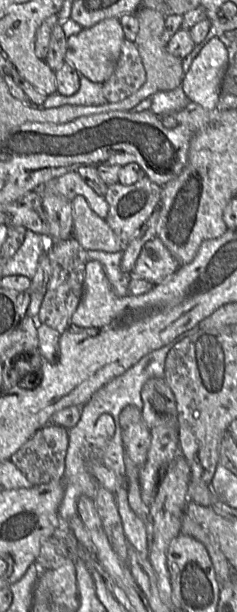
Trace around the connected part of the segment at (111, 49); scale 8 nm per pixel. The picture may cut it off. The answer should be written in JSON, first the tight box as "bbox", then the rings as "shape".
{"bbox":[65,19,125,83],"shape":[[[104,19],[92,27],[83,28],[78,34],[67,37],[65,61],[72,64],[80,75],[93,82],[103,83],[115,71],[124,41],[125,35],[119,19]]]}

